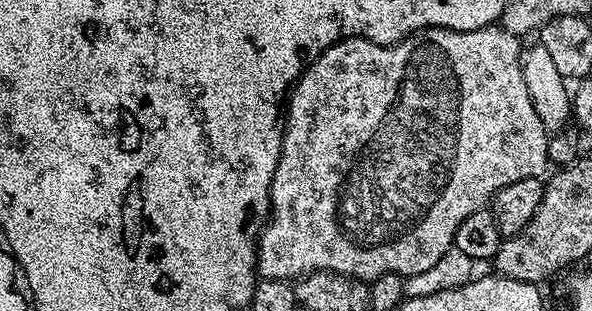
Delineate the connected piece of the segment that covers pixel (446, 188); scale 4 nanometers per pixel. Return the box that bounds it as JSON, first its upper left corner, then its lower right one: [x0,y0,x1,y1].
[257,27,549,283]

